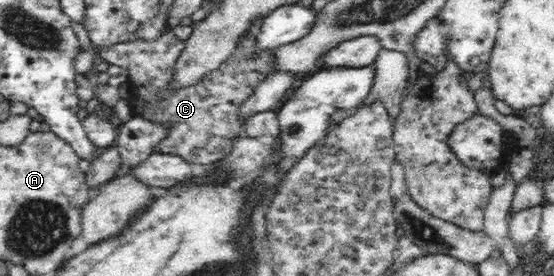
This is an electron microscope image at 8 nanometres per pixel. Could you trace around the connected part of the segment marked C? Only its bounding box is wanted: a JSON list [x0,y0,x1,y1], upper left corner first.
[93,18,274,165]

